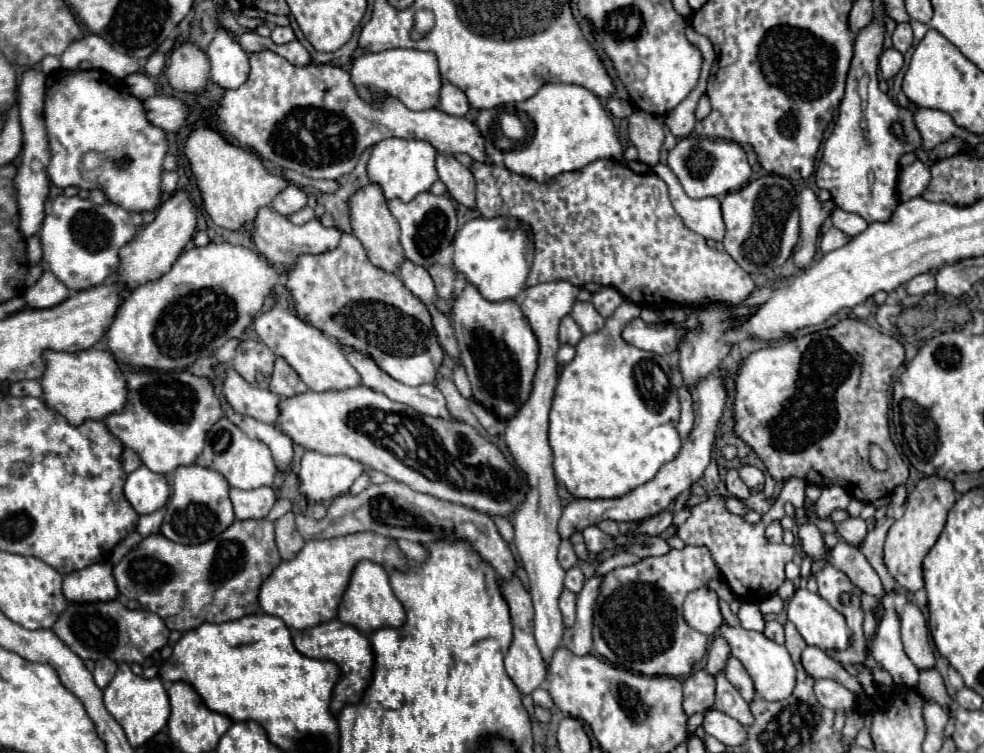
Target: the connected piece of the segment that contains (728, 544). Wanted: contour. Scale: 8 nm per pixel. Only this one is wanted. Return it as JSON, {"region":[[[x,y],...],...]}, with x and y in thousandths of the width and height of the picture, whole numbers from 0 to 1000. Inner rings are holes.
{"region":[[[806,633],[799,639],[788,671],[773,687],[771,695],[763,697],[755,687],[745,684],[737,676],[737,663],[733,657],[725,657],[718,665],[706,671],[702,676],[702,687],[688,703],[688,710],[698,724],[716,724],[721,726],[725,745],[735,761],[737,774],[743,780],[749,795],[757,801],[771,801],[775,793],[782,793],[790,785],[790,780],[798,772],[798,748],[806,742],[808,729],[798,721],[782,721],[777,716],[777,700],[790,689],[788,681],[798,681],[796,668],[804,667],[808,675],[818,668],[818,649],[820,641],[815,636]]]}

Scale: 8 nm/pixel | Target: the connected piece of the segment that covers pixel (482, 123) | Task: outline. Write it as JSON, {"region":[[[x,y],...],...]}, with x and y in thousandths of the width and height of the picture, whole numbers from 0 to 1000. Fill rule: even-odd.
{"region":[[[556,110],[540,131],[525,137],[525,145],[534,147],[542,158],[544,179],[540,190],[521,201],[507,201],[496,177],[504,146],[487,147],[483,163],[493,182],[493,189],[497,187],[497,195],[493,195],[496,218],[511,219],[513,224],[525,232],[540,235],[546,243],[556,243],[570,230],[586,227],[607,211],[625,211],[625,214],[633,211],[633,198],[627,185],[623,158],[613,145],[609,131],[590,113]]]}

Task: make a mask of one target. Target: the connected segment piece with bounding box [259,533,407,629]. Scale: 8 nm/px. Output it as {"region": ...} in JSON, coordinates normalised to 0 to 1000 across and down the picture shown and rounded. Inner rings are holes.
{"region":[[[361,708],[328,718],[312,718],[310,726],[296,742],[286,745],[269,769],[263,785],[263,803],[269,814],[282,817],[296,835],[314,835],[322,827],[332,827],[342,819],[342,803],[357,769],[359,753],[369,745],[381,745],[393,756],[412,756],[414,742],[401,726],[399,716],[383,708]]]}

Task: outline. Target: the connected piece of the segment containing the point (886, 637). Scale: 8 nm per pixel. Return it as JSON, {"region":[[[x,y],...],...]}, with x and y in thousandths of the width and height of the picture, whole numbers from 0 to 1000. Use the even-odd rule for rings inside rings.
{"region":[[[901,788],[897,793],[899,814],[883,854],[883,867],[889,873],[891,880],[895,880],[897,888],[901,888],[905,894],[905,899],[912,910],[922,912],[922,915],[932,915],[934,888],[920,870],[916,843],[914,843],[914,819],[910,814],[908,795],[910,793],[905,788]]]}

